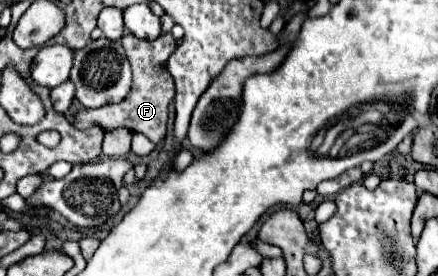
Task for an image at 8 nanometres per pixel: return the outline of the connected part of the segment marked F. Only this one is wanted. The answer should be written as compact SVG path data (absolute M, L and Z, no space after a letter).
M163 33L155 41L141 41L135 39L135 35L123 35L121 39L127 59L133 69L133 87L129 95L117 103L117 105L105 105L99 109L81 109L75 113L73 125L77 129L89 129L93 125L99 125L105 131L113 131L119 127L127 127L129 131L143 133L149 141L161 143L167 135L167 115L169 115L169 103L175 97L175 85L167 71L163 71L163 65L171 57L171 53L177 47L177 41L171 33Z

